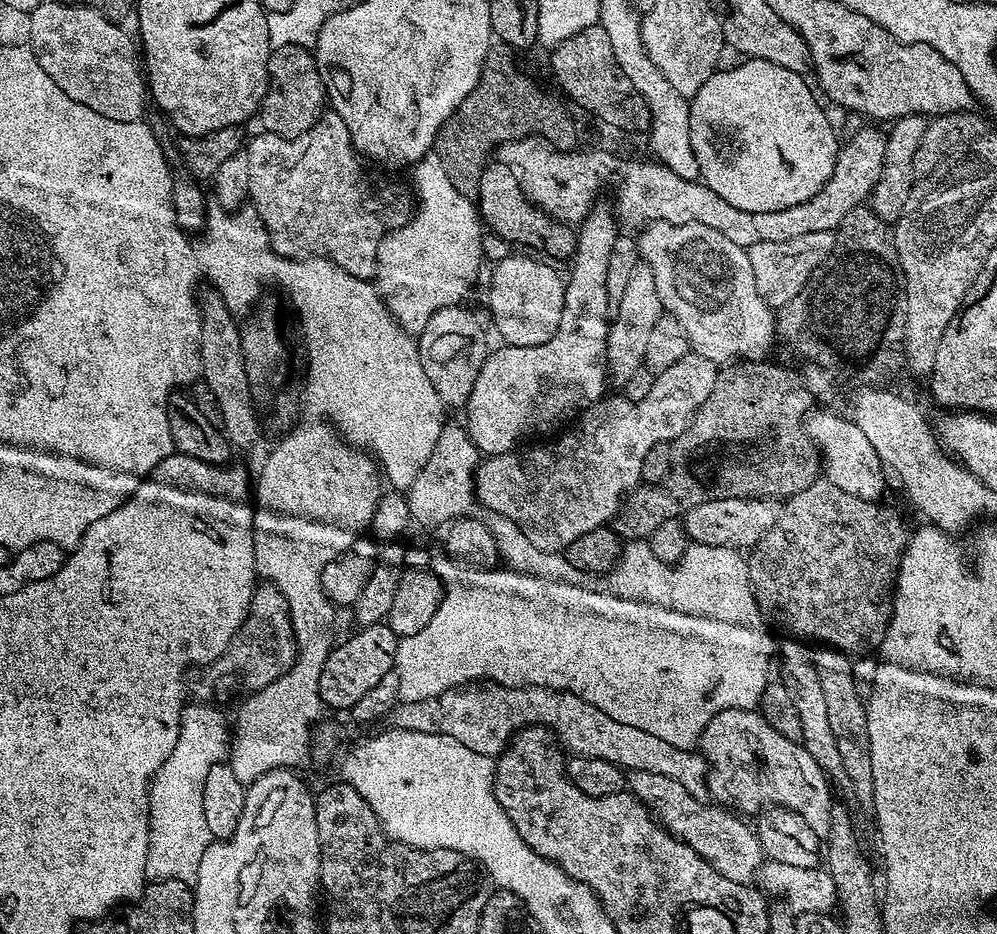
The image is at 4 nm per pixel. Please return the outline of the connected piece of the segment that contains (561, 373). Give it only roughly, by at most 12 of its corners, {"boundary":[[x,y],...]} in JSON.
{"boundary":[[618,221],[578,225],[554,336],[489,351],[466,405],[485,457],[604,399]]}

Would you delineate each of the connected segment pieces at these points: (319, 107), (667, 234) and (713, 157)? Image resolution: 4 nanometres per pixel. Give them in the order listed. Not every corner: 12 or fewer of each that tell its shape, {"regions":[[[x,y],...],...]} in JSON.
{"regions":[[[273,48],[260,128],[306,134],[326,108],[316,57]],[[643,225],[640,259],[695,355],[761,361],[776,336],[746,249]],[[744,58],[690,97],[699,179],[793,208],[841,141],[797,69]]]}

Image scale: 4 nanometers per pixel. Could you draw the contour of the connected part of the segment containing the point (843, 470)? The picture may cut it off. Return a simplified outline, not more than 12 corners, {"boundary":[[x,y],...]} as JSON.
{"boundary":[[815,412],[804,430],[823,479],[879,501],[886,472],[847,415]]}

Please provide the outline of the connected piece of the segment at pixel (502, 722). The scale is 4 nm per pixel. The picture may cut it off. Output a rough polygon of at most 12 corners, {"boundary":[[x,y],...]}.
{"boundary":[[473,682],[397,703],[396,730],[499,757],[543,726],[572,756],[650,770],[703,797],[699,751],[557,688]]}

